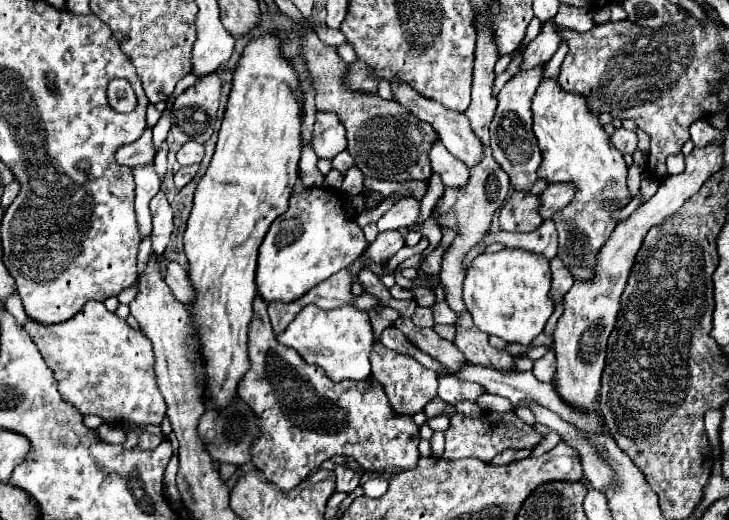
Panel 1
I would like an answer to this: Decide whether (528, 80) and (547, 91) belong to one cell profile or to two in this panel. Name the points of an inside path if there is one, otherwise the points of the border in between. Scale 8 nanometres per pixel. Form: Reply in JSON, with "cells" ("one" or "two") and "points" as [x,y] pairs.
{"cells":"two","points":[[539,171],[543,159],[532,129],[531,100],[540,81],[544,78]]}

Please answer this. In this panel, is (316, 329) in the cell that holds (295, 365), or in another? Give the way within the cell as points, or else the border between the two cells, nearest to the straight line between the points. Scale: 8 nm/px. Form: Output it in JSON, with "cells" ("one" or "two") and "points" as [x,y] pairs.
{"cells":"two","points":[[276,334],[276,341],[278,343],[295,349],[306,363],[321,367],[325,374],[336,383],[341,383],[345,380],[366,380],[371,376]]}

